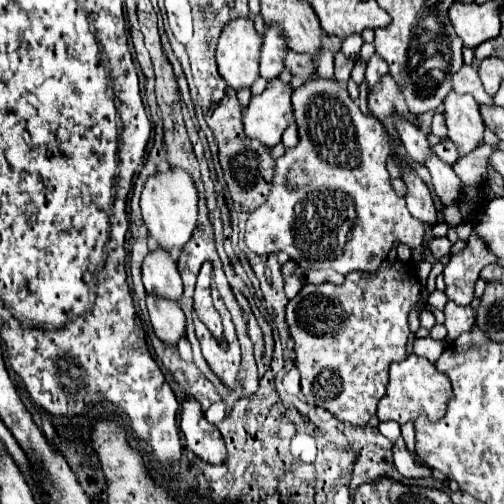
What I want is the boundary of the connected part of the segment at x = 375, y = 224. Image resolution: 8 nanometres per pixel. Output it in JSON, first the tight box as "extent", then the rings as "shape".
{"extent":[246,74,428,274],"shape":[[[312,74],[300,88],[292,92],[292,106],[298,126],[298,144],[286,148],[284,156],[276,160],[272,192],[246,222],[246,246],[254,254],[286,252],[302,268],[332,268],[340,274],[376,272],[394,244],[408,244],[410,248],[418,248],[428,224],[412,218],[404,198],[400,198],[390,186],[390,174],[386,170],[390,144],[380,120],[362,114],[346,88],[342,88],[336,80],[322,78],[320,74]]]}

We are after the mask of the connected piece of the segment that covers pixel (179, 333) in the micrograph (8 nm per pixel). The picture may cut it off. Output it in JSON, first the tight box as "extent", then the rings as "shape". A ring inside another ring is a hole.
{"extent":[146,296,186,346],"shape":[[[146,296],[150,322],[154,334],[168,346],[176,346],[178,340],[186,334],[186,318],[178,302],[160,300],[158,296]]]}

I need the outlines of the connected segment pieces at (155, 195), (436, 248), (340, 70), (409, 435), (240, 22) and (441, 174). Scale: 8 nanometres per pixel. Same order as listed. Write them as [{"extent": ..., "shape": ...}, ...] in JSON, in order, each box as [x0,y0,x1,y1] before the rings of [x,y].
[{"extent":[140,168,198,252],"shape":[[[170,168],[168,172],[158,172],[148,178],[142,198],[140,198],[140,208],[142,208],[142,218],[148,228],[148,234],[158,242],[158,248],[170,252],[170,250],[182,250],[184,244],[190,240],[192,230],[196,226],[196,202],[198,202],[198,192],[188,176],[188,172],[180,168]]]},{"extent":[428,238,452,264],"shape":[[[434,238],[434,240],[428,244],[428,248],[430,248],[432,256],[434,256],[434,262],[432,262],[432,264],[440,262],[440,258],[450,252],[450,246],[452,246],[452,244],[448,242],[448,238]]]},{"extent":[334,52,354,86],"shape":[[[342,52],[334,54],[334,78],[336,78],[342,86],[346,86],[346,82],[350,80],[352,68],[354,68],[354,60],[346,58]]]},{"extent":[401,422,415,455],"shape":[[[412,422],[401,426],[401,434],[405,440],[408,450],[415,455],[415,429]]]},{"extent":[216,18,260,92],"shape":[[[238,18],[226,24],[218,40],[216,64],[224,82],[236,92],[242,88],[252,88],[260,78],[260,38],[254,30],[252,20]]]},{"extent":[426,152,460,206],"shape":[[[430,152],[428,160],[426,160],[426,168],[430,170],[432,188],[434,188],[436,196],[442,200],[442,204],[444,206],[456,204],[458,194],[460,194],[460,178],[454,174],[452,164],[438,158],[436,152]]]}]

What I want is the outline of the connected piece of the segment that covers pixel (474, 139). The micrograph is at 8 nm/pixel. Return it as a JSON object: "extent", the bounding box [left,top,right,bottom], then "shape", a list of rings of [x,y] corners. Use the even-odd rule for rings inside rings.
{"extent":[444,92,484,156],"shape":[[[450,92],[444,100],[444,116],[448,136],[460,150],[460,156],[472,152],[484,134],[484,122],[478,112],[478,104],[468,94]]]}

